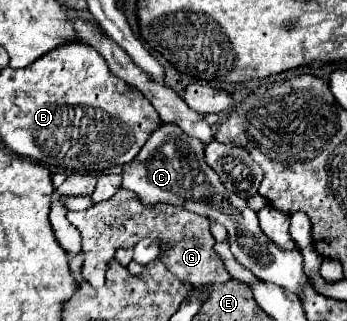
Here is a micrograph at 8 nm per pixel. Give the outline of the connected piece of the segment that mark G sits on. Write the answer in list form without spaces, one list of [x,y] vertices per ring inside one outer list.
[[[119,187],[117,193],[101,203],[93,203],[85,211],[69,211],[67,219],[75,225],[83,237],[83,267],[81,275],[93,289],[101,289],[105,283],[105,271],[113,261],[119,249],[131,249],[145,237],[155,237],[161,241],[161,255],[159,261],[181,281],[189,285],[203,285],[203,283],[223,283],[231,279],[227,273],[221,257],[215,253],[213,245],[215,239],[209,231],[209,219],[203,215],[195,215],[183,207],[155,203],[145,205],[133,195],[133,191],[125,191]]]

